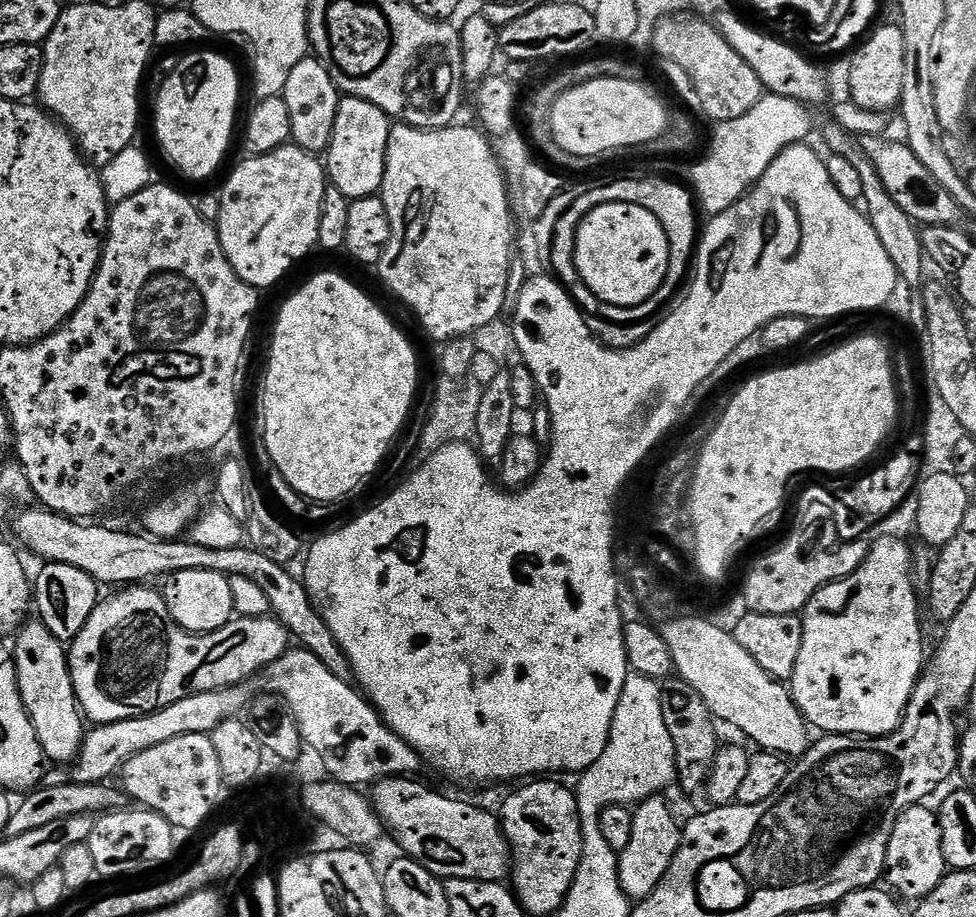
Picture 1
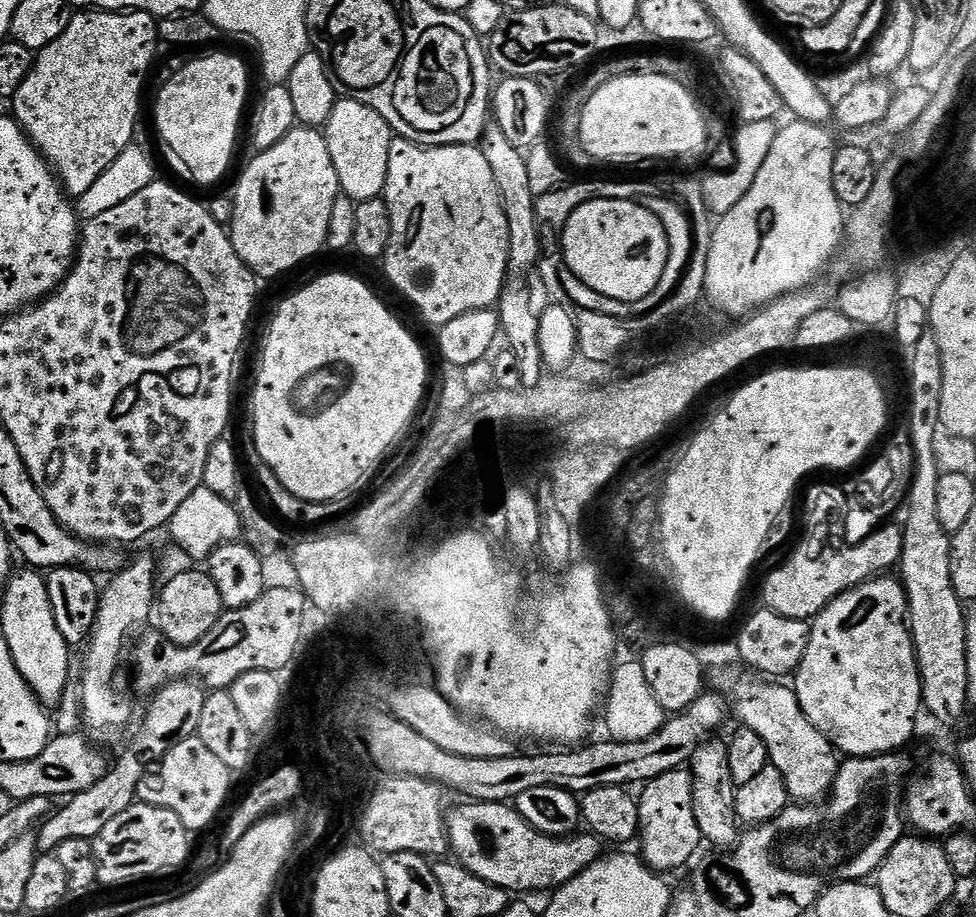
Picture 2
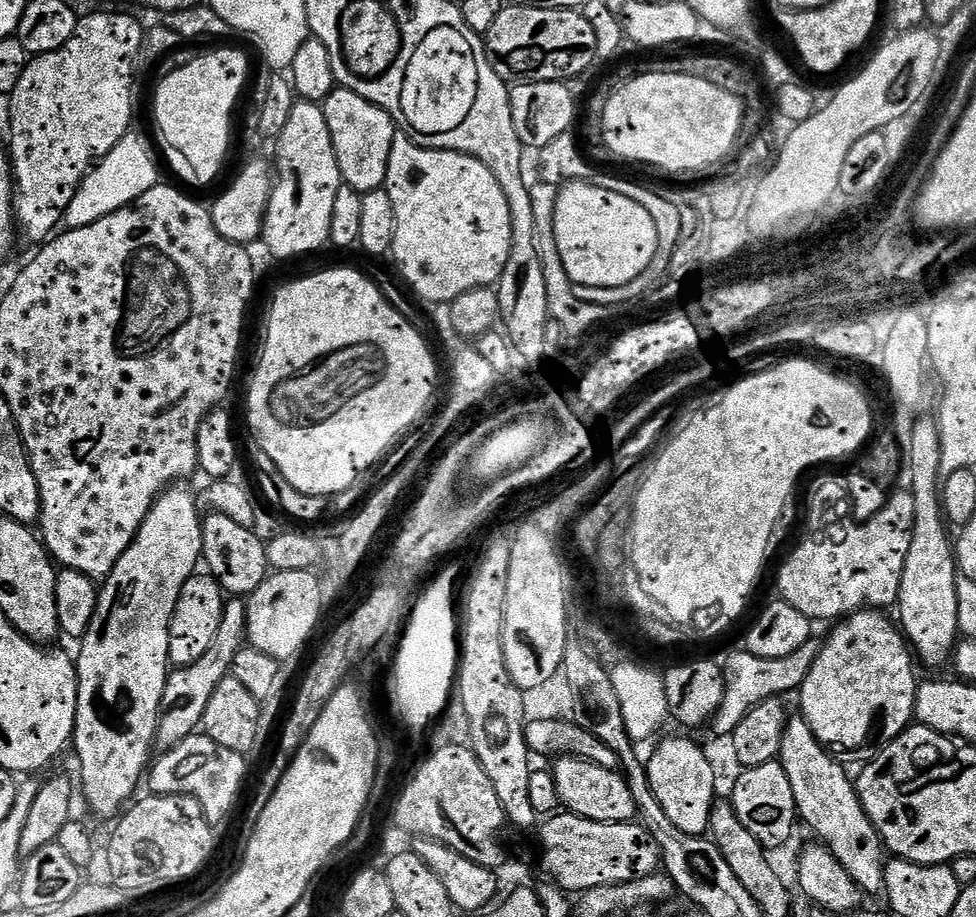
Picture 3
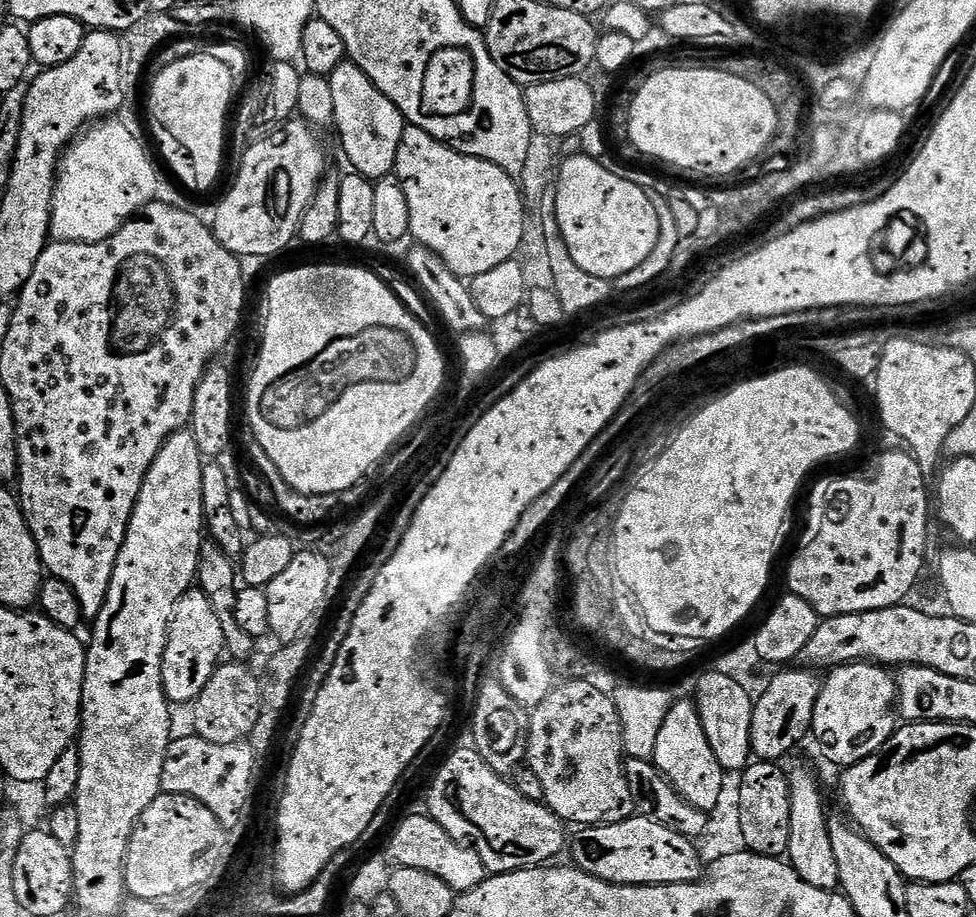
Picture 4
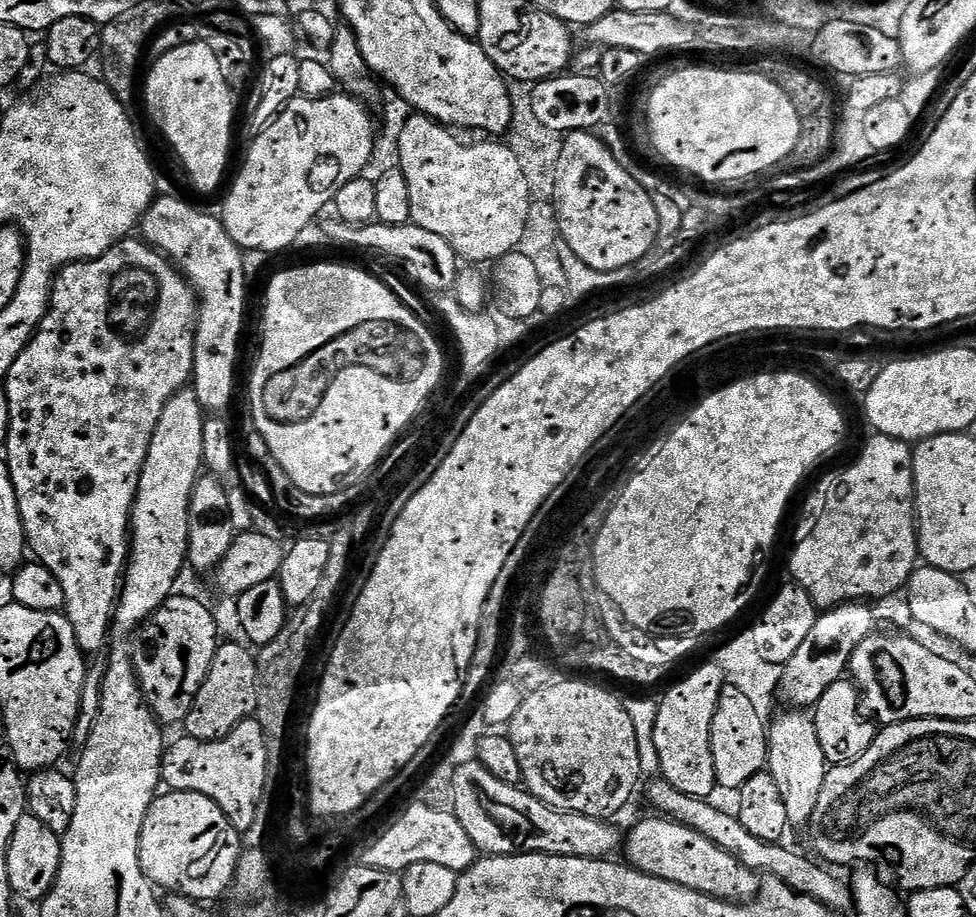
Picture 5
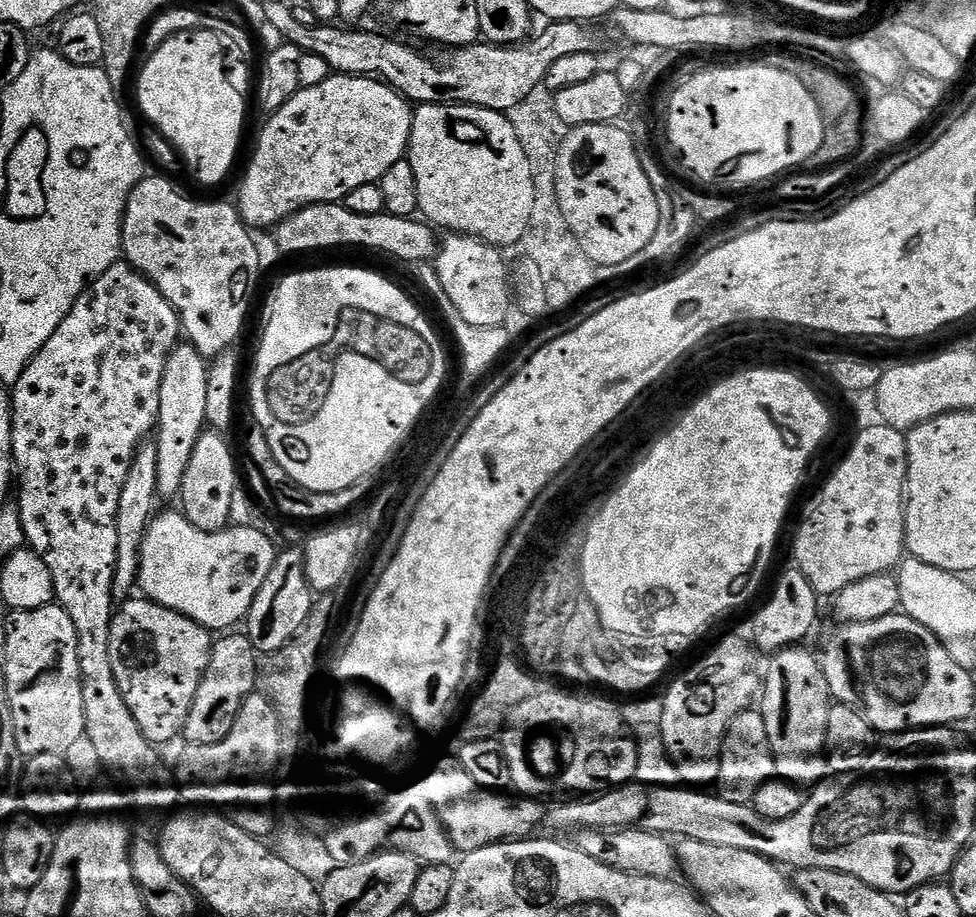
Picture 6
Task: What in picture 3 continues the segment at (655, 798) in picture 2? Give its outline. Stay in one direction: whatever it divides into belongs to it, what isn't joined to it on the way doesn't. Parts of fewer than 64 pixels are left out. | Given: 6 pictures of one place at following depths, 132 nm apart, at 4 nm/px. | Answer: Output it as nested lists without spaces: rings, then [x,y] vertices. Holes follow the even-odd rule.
[[[676,736],[657,746],[656,753],[647,757],[646,767],[652,793],[666,812],[666,818],[670,818],[670,822],[674,822],[682,834],[703,837],[709,831],[712,805],[718,800],[716,772],[707,754],[694,741]]]

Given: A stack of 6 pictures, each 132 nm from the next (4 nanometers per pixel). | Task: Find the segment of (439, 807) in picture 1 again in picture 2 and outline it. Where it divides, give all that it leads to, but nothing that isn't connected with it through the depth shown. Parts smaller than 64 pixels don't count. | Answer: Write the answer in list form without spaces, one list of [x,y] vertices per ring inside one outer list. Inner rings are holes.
[[[464,802],[461,808],[447,813],[448,839],[453,857],[470,874],[482,878],[499,888],[505,888],[509,894],[516,892],[544,892],[562,887],[570,878],[582,874],[586,866],[600,859],[602,841],[599,836],[591,834],[573,834],[571,836],[547,836],[538,831],[511,803],[485,804],[483,802]]]

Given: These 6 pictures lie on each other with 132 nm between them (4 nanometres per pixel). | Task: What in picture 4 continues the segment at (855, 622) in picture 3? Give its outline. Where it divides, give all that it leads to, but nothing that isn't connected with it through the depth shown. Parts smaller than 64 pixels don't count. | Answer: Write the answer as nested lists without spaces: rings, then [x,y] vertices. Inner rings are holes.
[[[853,662],[833,668],[825,676],[828,677],[823,677],[818,702],[814,706],[811,739],[816,739],[821,754],[830,763],[839,766],[857,764],[874,755],[895,734],[898,727],[898,701],[893,673],[887,667],[871,662]]]

